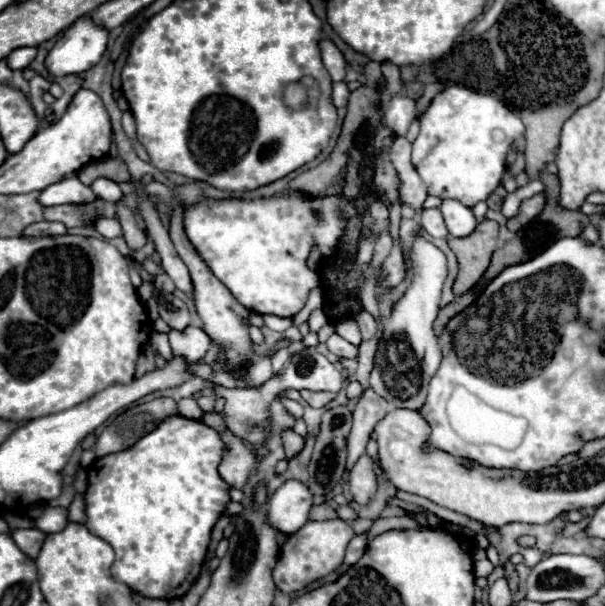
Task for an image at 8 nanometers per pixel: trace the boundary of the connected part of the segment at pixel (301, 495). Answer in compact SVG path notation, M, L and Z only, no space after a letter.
M287 480L267 504L267 524L281 534L295 534L307 522L311 506L313 498L307 484Z

